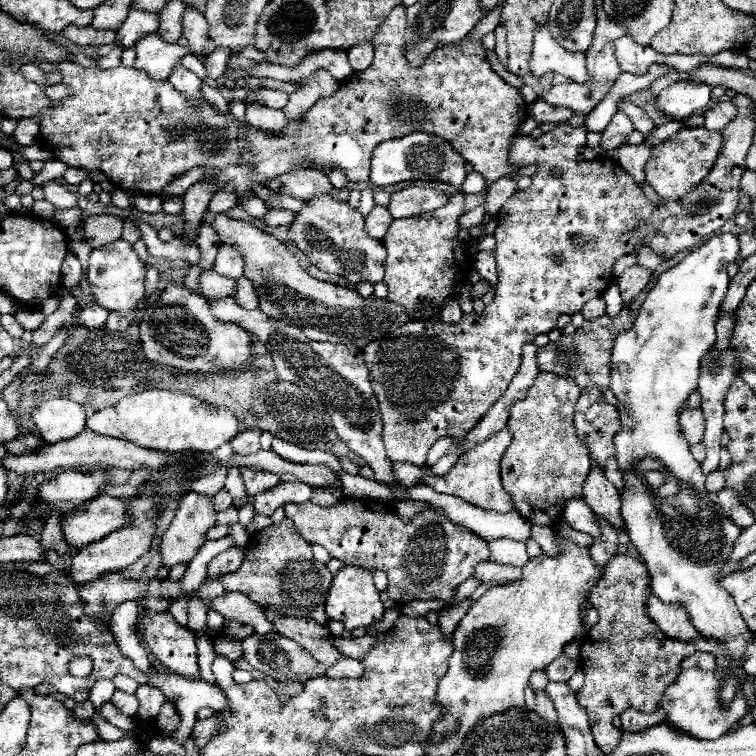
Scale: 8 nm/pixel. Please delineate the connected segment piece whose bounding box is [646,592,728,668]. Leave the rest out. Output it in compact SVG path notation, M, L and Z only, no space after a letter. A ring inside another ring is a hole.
M652 592L646 598L646 614L650 616L650 620L654 620L658 624L658 628L674 640L684 640L684 642L692 642L696 650L708 650L712 654L718 656L718 668L726 668L728 660L722 656L722 648L716 640L704 640L704 636L700 636L696 632L696 628L692 626L692 620L688 618L688 612L682 606L672 606L666 604L662 600L658 600Z

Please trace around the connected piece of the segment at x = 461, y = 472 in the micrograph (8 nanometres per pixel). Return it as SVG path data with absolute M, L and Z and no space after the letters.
M508 428L500 430L494 438L486 440L486 444L478 444L476 448L472 448L472 452L466 452L454 464L450 474L446 474L442 478L436 478L436 476L428 474L424 484L430 484L436 492L458 496L458 498L462 498L462 500L466 500L466 502L470 502L478 508L484 508L484 510L510 512L512 510L512 500L510 500L508 492L504 492L504 486L500 482L500 460L502 460L504 450L508 448L510 440L512 440L512 434L508 432Z

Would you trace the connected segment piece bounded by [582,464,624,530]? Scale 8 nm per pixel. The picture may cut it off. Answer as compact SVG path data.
M592 464L592 470L588 474L588 480L584 482L584 496L582 500L592 508L592 512L600 518L604 518L612 528L624 530L624 520L620 516L620 494L618 490L608 482L604 472Z

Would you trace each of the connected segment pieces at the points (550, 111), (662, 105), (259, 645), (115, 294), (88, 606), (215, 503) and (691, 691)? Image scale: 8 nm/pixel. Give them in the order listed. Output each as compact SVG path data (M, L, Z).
M536 100L534 106L530 108L530 116L536 118L538 122L568 122L572 118L574 112L570 112L568 108L556 108L556 106L550 106L550 104L544 104L544 100Z
M678 80L664 88L656 98L656 108L672 120L684 120L692 112L706 108L710 102L710 88L706 84L688 84Z
M252 634L242 640L242 650L244 660L272 680L290 684L298 676L320 676L310 652L286 636Z
M118 240L116 244L108 244L104 248L92 250L88 262L90 264L88 264L86 276L88 276L96 302L110 312L130 316L130 312L136 310L136 306L140 304L140 300L144 298L144 292L146 292L146 288L144 288L146 264L136 256L136 252L132 250L132 246L126 240Z
M112 572L100 576L100 580L94 580L92 584L78 586L84 614L94 620L110 620L116 606L138 598L138 586L136 580L128 580L122 572Z
M222 488L222 490L212 498L212 508L214 508L216 512L222 512L222 510L226 510L226 508L230 508L230 506L232 506L232 496L228 494L226 488Z
M700 668L692 670L682 670L678 680L666 688L658 708L662 708L668 716L668 724L672 730L678 730L682 734L688 734L698 740L716 740L722 734L726 734L740 718L746 716L750 704L744 698L744 694L738 694L736 702L730 704L728 710L722 710L720 698L718 698L718 688L720 688L720 672L700 672Z

